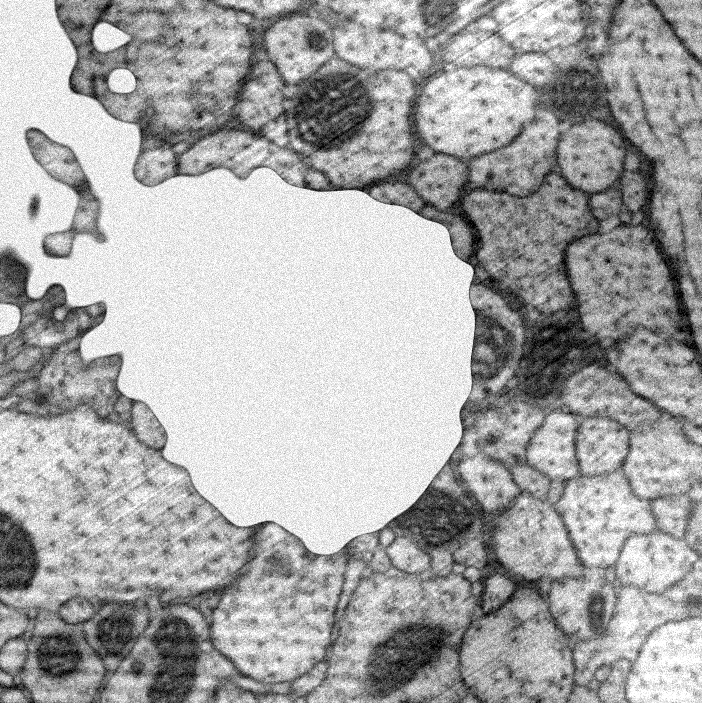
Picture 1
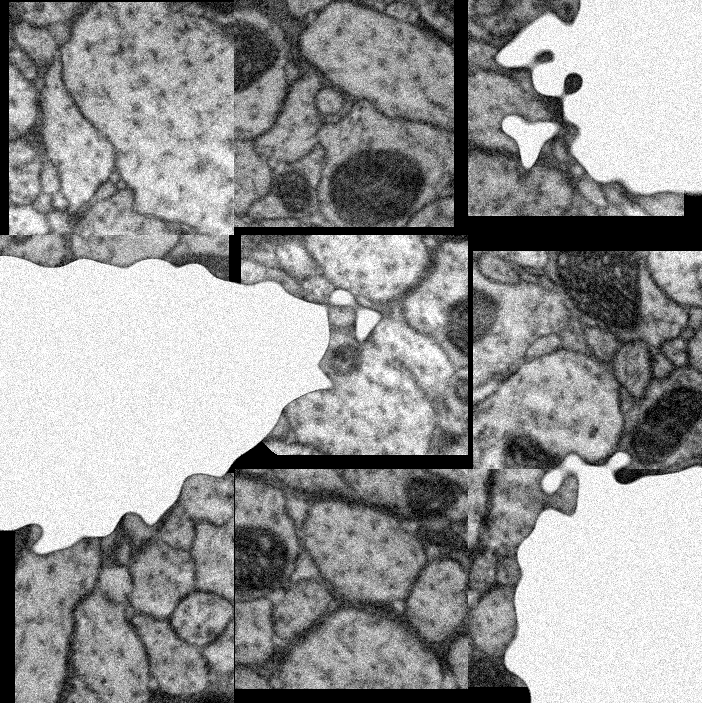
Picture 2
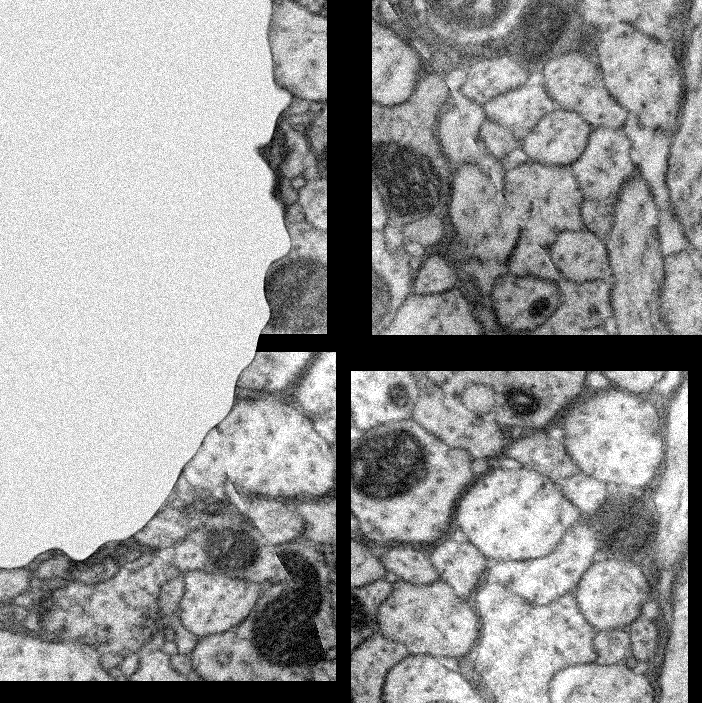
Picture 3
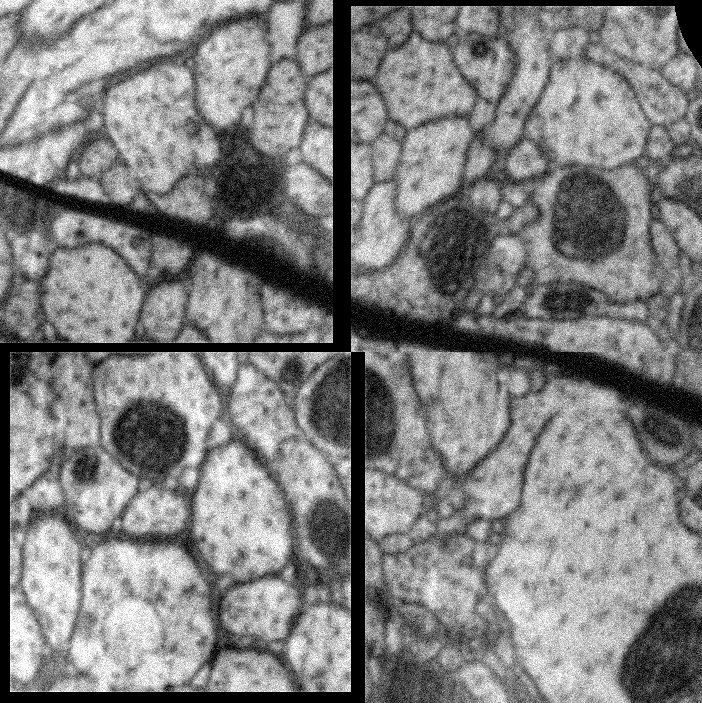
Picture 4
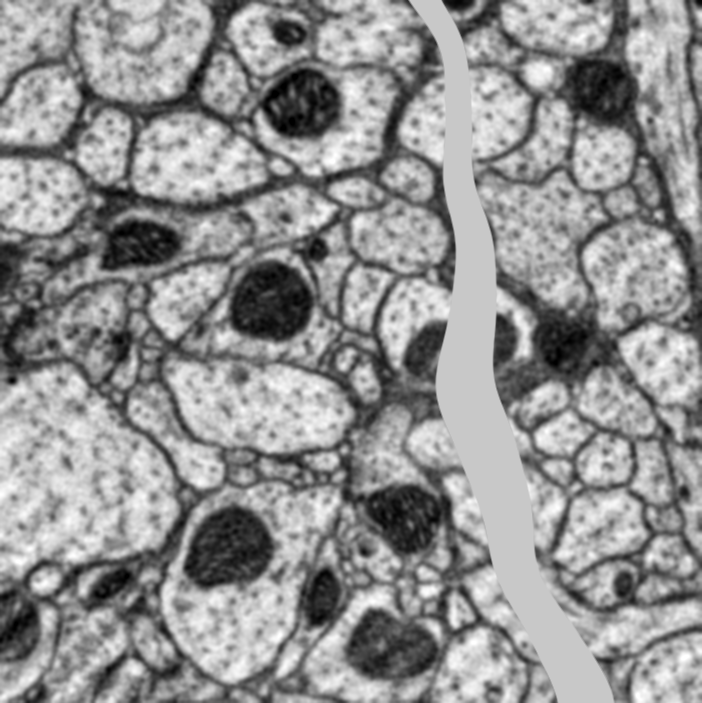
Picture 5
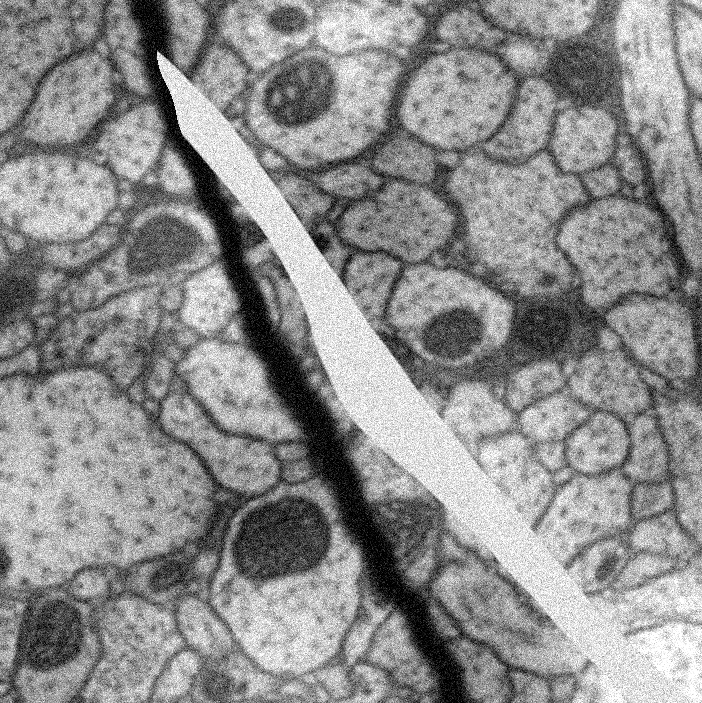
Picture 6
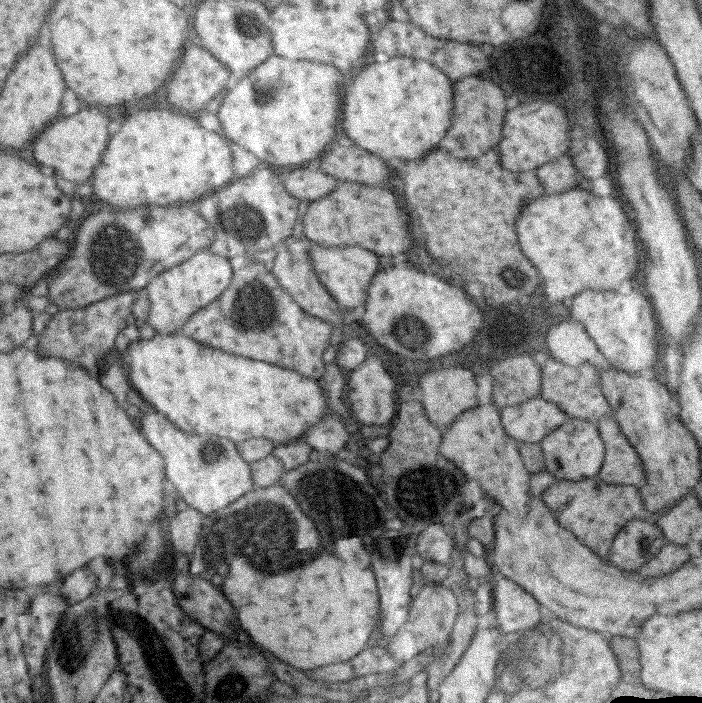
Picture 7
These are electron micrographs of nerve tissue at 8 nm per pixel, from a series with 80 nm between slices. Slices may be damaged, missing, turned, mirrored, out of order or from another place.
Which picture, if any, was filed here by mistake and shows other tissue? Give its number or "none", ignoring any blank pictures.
none

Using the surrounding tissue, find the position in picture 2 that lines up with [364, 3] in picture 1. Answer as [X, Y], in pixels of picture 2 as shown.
[403, 396]

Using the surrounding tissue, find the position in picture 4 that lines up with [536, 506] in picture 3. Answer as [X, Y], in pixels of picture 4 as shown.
[70, 279]

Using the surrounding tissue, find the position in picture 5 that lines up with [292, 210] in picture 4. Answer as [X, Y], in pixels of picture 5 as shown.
[530, 387]

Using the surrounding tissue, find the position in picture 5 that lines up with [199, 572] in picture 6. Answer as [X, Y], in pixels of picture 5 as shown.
[150, 570]

